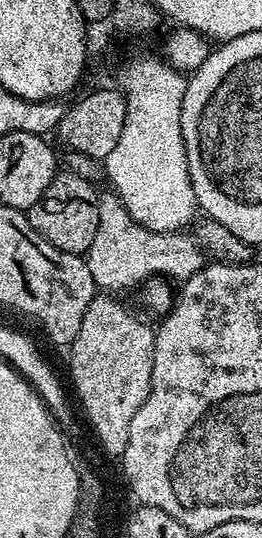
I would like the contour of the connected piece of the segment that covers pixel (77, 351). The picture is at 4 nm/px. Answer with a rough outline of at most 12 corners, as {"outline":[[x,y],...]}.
{"outline":[[95,293],[68,353],[105,446],[128,448],[155,327]]}

